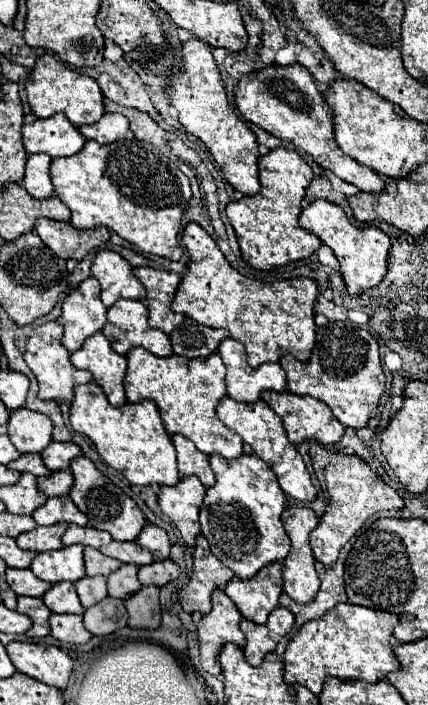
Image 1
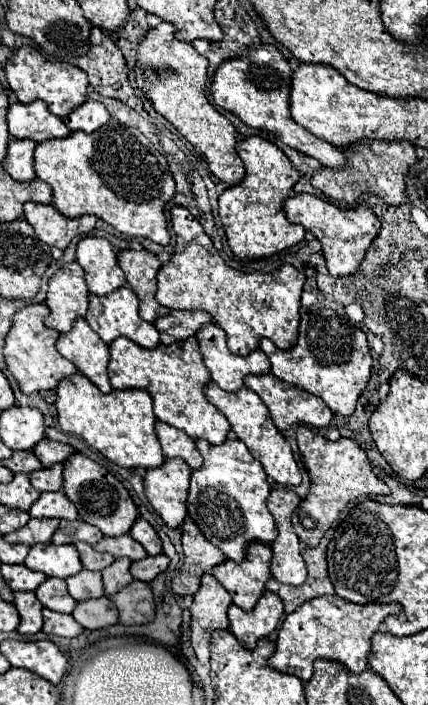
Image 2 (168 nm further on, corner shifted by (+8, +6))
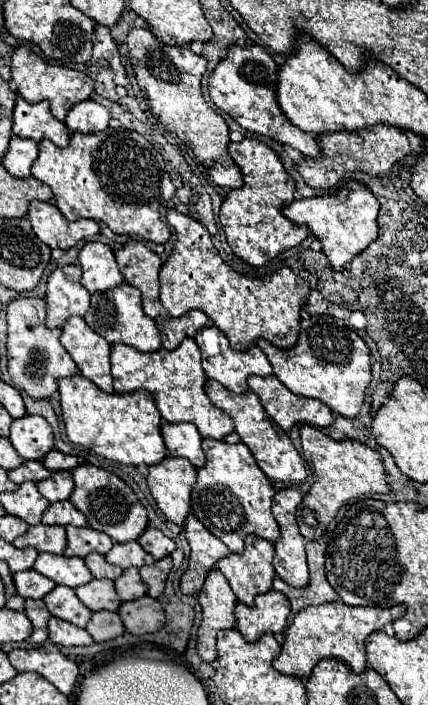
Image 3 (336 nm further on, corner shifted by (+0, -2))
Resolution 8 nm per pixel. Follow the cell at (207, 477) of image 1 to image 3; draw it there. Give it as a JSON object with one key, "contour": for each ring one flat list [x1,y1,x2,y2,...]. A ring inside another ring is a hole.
{"contour":[[162,424,162,438,168,448,170,456,188,458,196,468,204,466,204,452,202,452,202,436,194,424]]}

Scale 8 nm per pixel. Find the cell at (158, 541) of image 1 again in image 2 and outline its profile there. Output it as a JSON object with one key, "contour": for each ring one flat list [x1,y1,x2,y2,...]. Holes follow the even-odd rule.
{"contour":[[138,518,138,520,134,522,134,526,130,528,128,534,130,534,136,542,140,542,150,556,156,556,156,554,162,552,162,542,160,542,156,530,154,530,144,518]]}

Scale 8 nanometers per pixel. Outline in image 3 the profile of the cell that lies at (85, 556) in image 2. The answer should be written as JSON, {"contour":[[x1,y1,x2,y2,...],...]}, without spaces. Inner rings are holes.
{"contour":[[88,554,86,558,86,566,90,568,90,572,94,574,94,578,108,578,108,580,116,580,120,574,122,574,122,568,118,566,112,566,106,562,106,558,102,554]]}

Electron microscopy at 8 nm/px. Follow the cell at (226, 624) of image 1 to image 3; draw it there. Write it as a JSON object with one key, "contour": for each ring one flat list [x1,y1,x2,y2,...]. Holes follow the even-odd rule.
{"contour":[[212,568,206,576,202,590,198,592,202,606,202,622,198,628,198,654,206,662,216,660,216,634,226,628,234,628,236,596,218,568]]}

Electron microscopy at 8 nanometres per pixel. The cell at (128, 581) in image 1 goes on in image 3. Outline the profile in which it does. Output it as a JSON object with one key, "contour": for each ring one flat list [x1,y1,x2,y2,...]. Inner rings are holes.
{"contour":[[138,568,124,570,122,576,114,584,116,584,116,592,118,592,118,596,120,596,122,602,138,600,138,598,142,598,142,596,148,594,148,586,142,582,142,578,138,574]]}

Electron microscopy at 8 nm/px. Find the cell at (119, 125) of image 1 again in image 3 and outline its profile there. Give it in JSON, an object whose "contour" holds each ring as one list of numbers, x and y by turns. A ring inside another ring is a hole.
{"contour":[[84,100,72,106,64,124,72,132,78,130,84,134,92,134,92,132,104,130,108,126,108,120,110,120,110,112,102,104,94,100]]}

